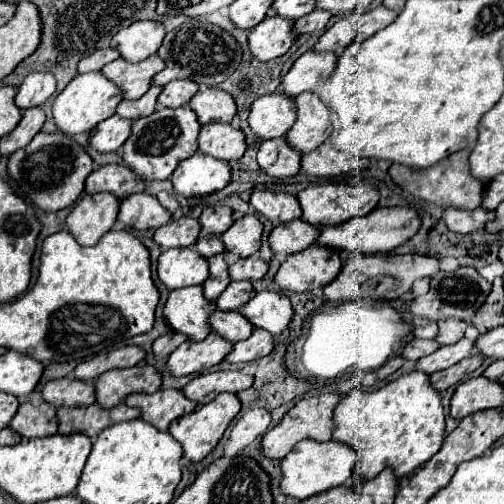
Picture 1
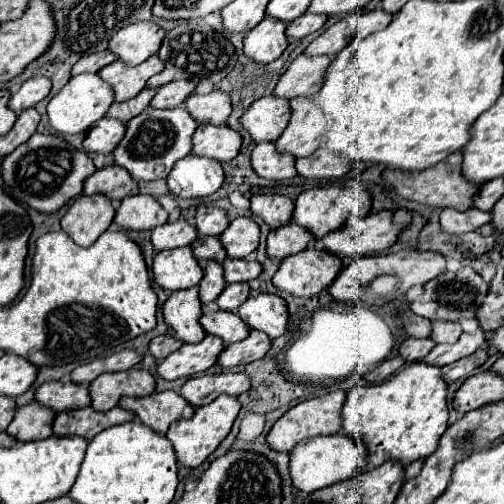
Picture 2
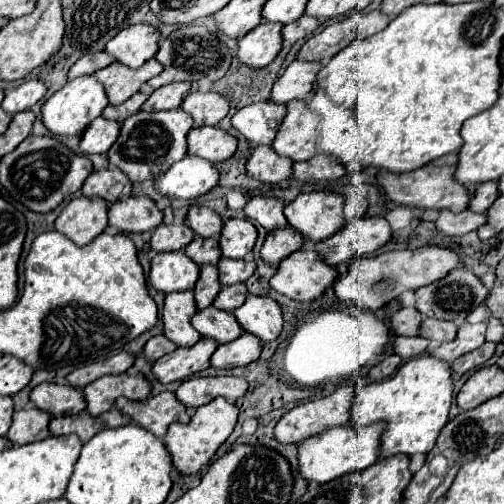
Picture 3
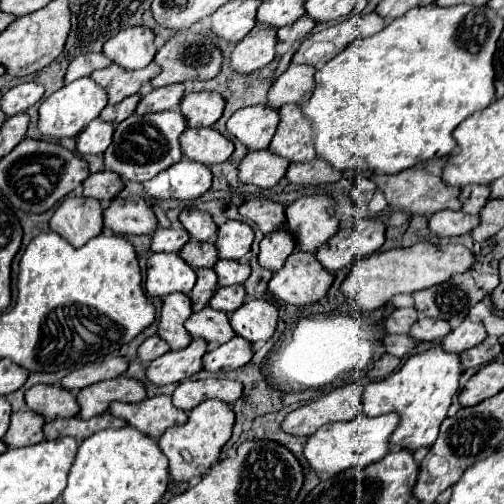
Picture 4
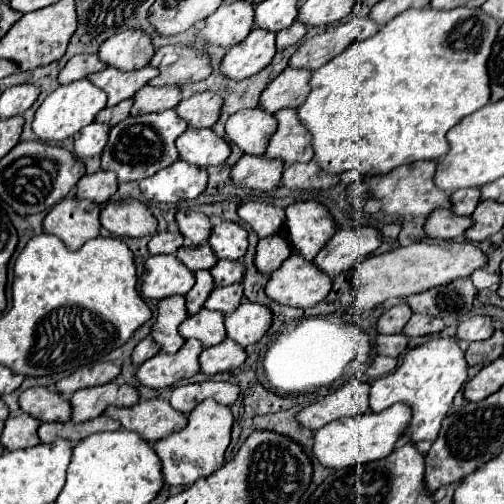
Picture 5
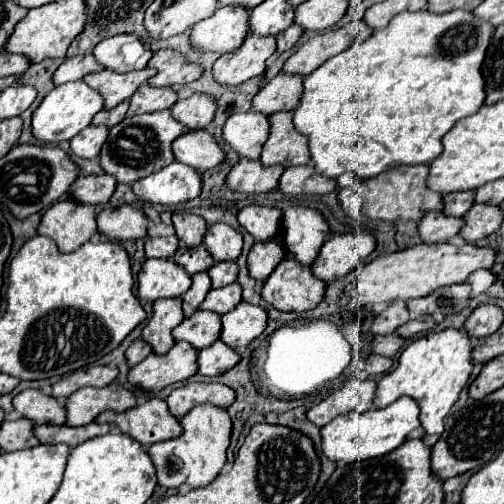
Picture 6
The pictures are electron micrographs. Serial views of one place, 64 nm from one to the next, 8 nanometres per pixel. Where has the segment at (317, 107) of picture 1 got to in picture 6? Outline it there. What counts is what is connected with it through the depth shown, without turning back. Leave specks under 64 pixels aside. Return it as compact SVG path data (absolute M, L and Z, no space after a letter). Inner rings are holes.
M276 112L270 116L270 136L262 146L262 166L302 166L310 164L308 140L300 136L292 124L292 112Z

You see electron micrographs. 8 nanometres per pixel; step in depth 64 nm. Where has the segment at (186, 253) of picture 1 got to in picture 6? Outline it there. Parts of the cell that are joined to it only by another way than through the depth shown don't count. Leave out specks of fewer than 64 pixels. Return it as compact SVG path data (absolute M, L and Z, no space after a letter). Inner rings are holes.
M170 258L146 260L138 274L138 298L154 302L158 298L178 298L190 288L190 276Z

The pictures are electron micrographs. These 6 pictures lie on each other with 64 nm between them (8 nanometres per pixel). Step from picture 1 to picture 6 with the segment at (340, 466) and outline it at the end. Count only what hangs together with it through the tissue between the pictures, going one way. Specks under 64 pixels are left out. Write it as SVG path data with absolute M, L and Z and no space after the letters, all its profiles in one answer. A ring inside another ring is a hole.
M402 396L386 408L372 408L364 414L348 412L334 418L322 428L322 452L334 462L360 462L376 456L384 456L406 442L408 434L420 426L418 402L410 396Z

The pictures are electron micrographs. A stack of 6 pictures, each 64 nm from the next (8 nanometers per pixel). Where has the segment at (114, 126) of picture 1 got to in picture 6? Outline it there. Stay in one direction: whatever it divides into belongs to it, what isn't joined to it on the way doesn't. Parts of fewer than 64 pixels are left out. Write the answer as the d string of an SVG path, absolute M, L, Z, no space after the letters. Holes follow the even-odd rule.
M88 126L70 140L70 150L78 158L96 158L100 154L100 148L102 148L106 136L108 136L108 128Z

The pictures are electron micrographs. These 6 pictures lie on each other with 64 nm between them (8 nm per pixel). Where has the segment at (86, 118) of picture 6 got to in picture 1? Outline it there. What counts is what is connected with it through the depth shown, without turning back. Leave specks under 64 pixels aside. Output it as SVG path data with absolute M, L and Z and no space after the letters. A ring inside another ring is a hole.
M88 72L88 74L78 74L70 80L70 84L54 98L52 104L52 114L56 128L64 134L80 134L80 132L90 132L100 120L110 118L122 100L122 92L118 92L116 84L110 84L108 78L104 78L100 72Z

